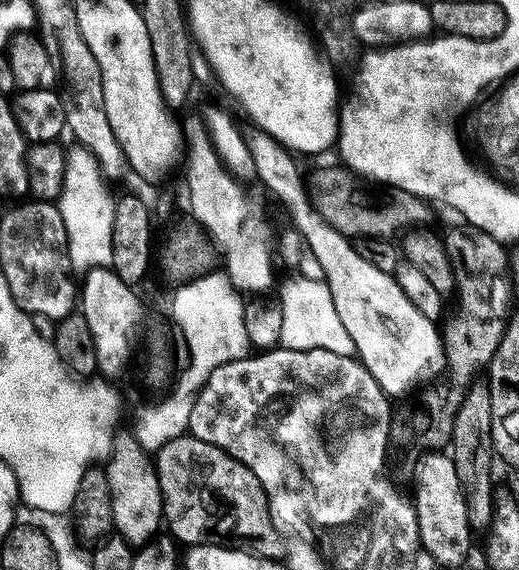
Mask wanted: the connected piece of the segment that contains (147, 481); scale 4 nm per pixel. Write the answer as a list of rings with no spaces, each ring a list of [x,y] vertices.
[[[125,430],[119,431],[114,437],[114,446],[110,449],[108,459],[104,464],[108,478],[108,490],[112,498],[112,518],[114,519],[113,531],[121,536],[131,546],[141,546],[155,539],[154,531],[164,524],[162,514],[162,491],[158,481],[158,469],[151,453],[142,447],[141,439]]]

